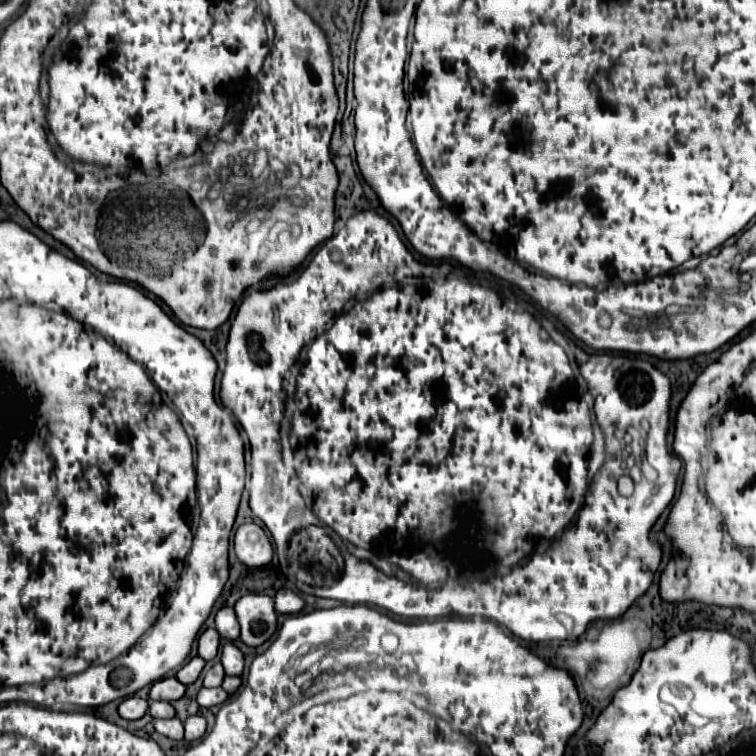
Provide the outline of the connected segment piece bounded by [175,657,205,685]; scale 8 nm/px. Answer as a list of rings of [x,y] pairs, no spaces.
[[[193,657],[187,665],[183,665],[183,667],[177,671],[177,675],[175,675],[175,677],[177,677],[181,683],[191,685],[191,683],[195,683],[195,681],[197,681],[199,673],[203,671],[203,667],[205,667],[205,661],[203,661],[201,657]]]

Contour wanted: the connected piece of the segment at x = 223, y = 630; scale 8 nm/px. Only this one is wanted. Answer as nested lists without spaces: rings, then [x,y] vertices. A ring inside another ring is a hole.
[[[223,607],[217,611],[217,617],[215,617],[215,623],[217,623],[217,631],[223,639],[231,639],[235,641],[239,637],[239,621],[237,621],[237,615],[231,607]]]

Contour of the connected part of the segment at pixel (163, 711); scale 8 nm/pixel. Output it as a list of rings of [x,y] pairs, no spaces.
[[[151,701],[149,713],[151,713],[153,719],[171,719],[171,717],[175,717],[175,709],[167,701]]]

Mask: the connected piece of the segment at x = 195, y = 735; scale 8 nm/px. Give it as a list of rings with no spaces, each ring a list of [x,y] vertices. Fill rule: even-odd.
[[[195,715],[195,717],[189,717],[185,721],[185,741],[195,741],[195,739],[201,739],[207,731],[207,721],[205,717],[201,715]]]

